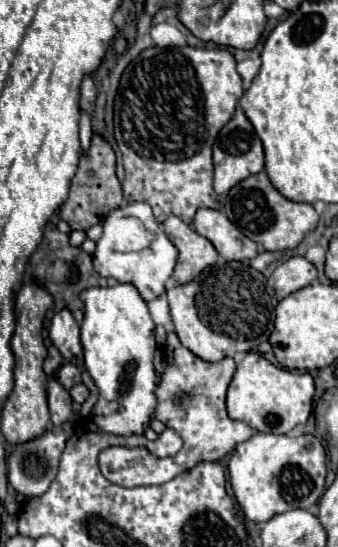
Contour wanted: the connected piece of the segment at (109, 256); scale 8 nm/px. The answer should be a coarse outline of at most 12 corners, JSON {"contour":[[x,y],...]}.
{"contour":[[145,202],[103,222],[93,268],[133,284],[165,292],[177,250]]}

